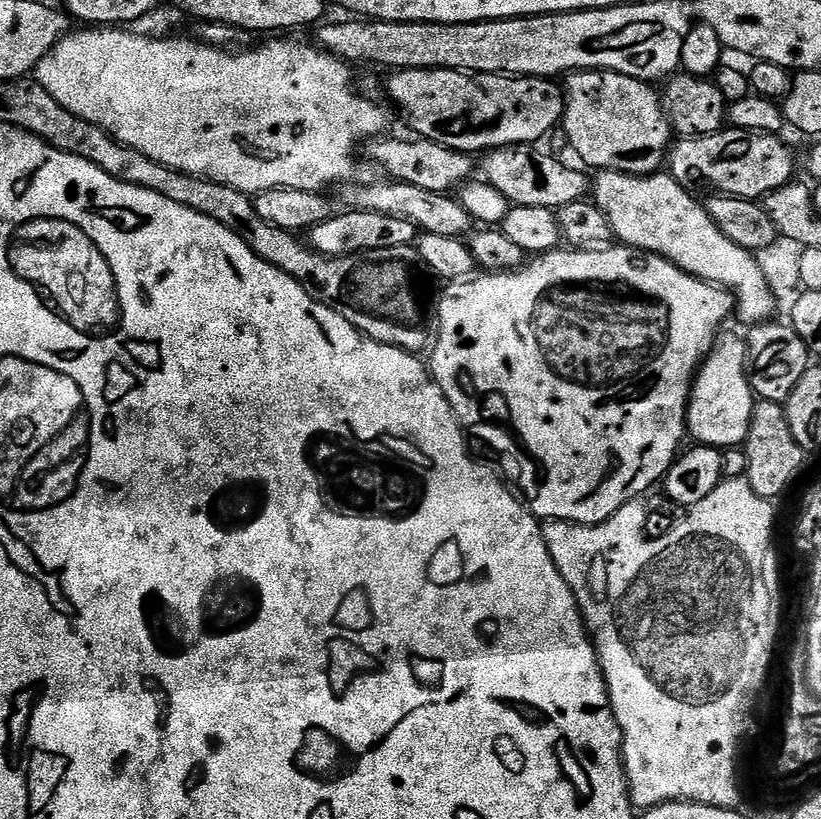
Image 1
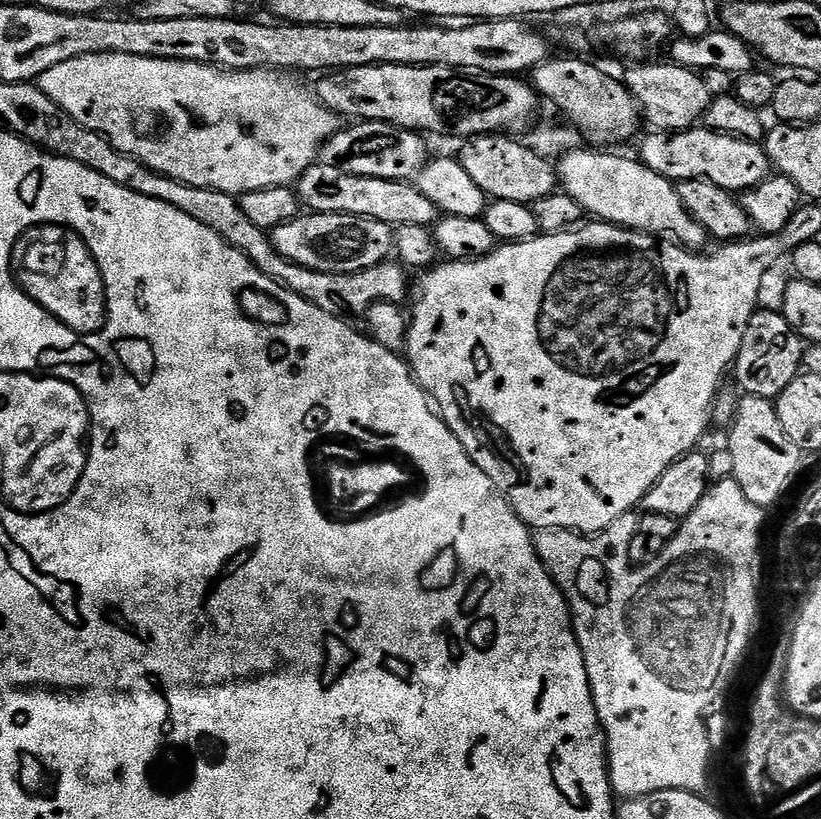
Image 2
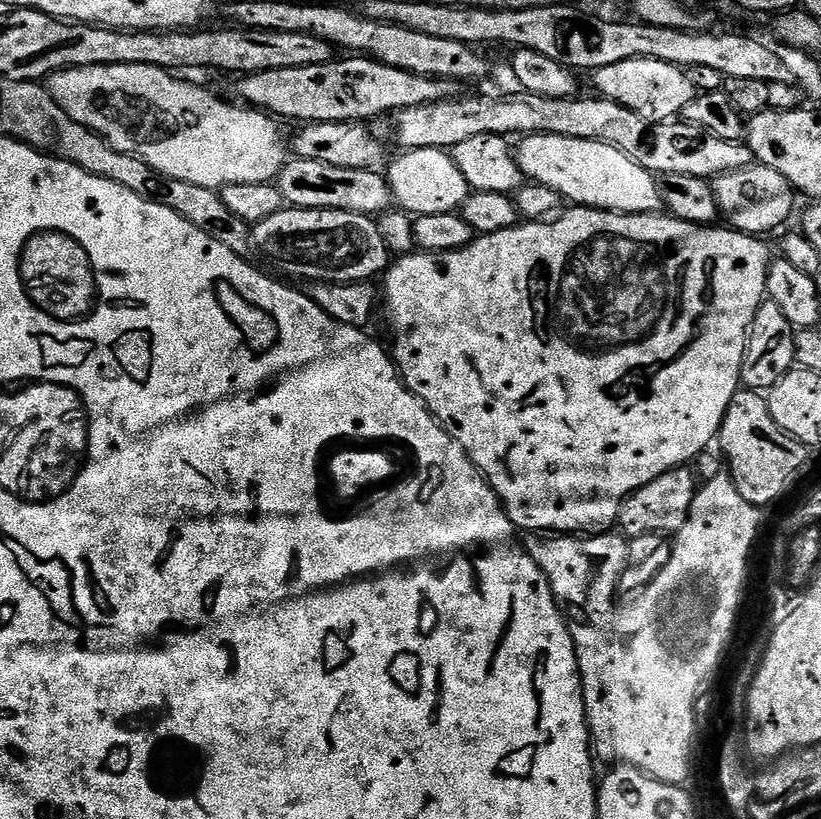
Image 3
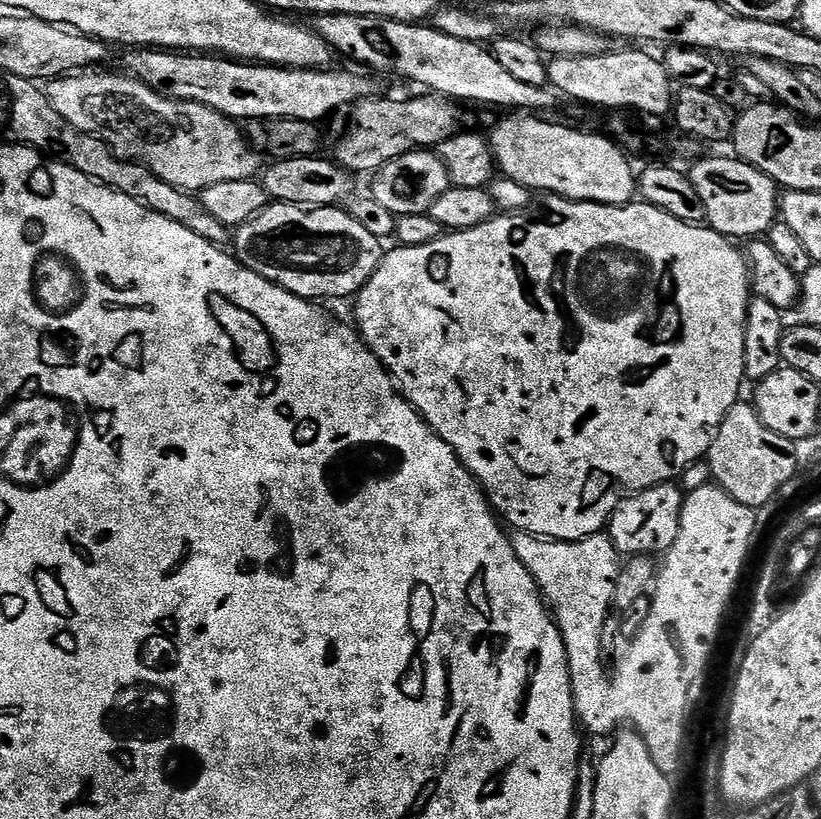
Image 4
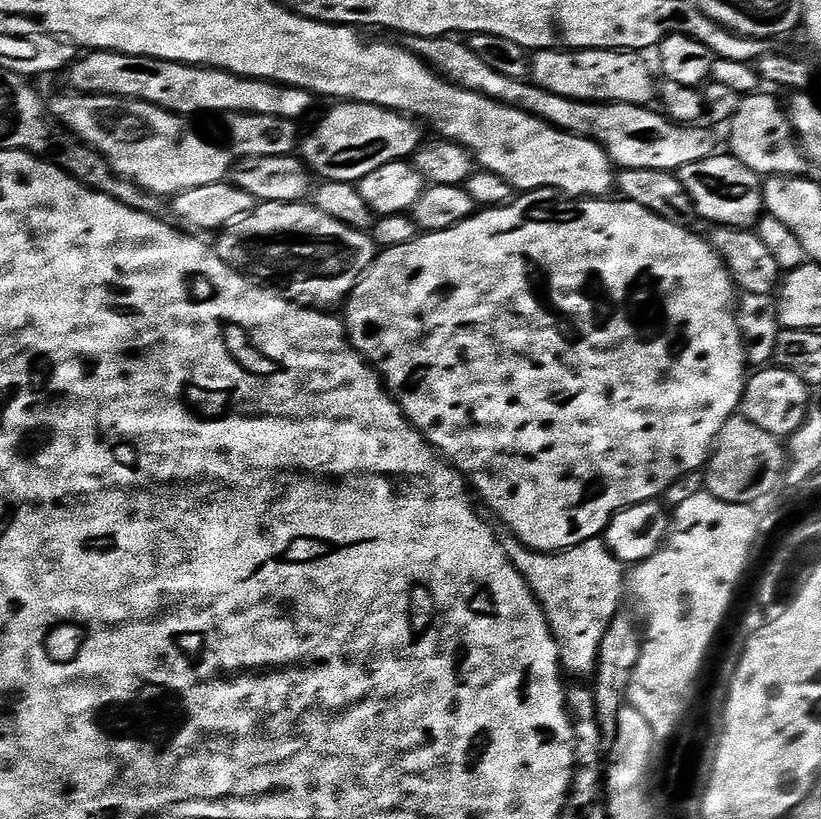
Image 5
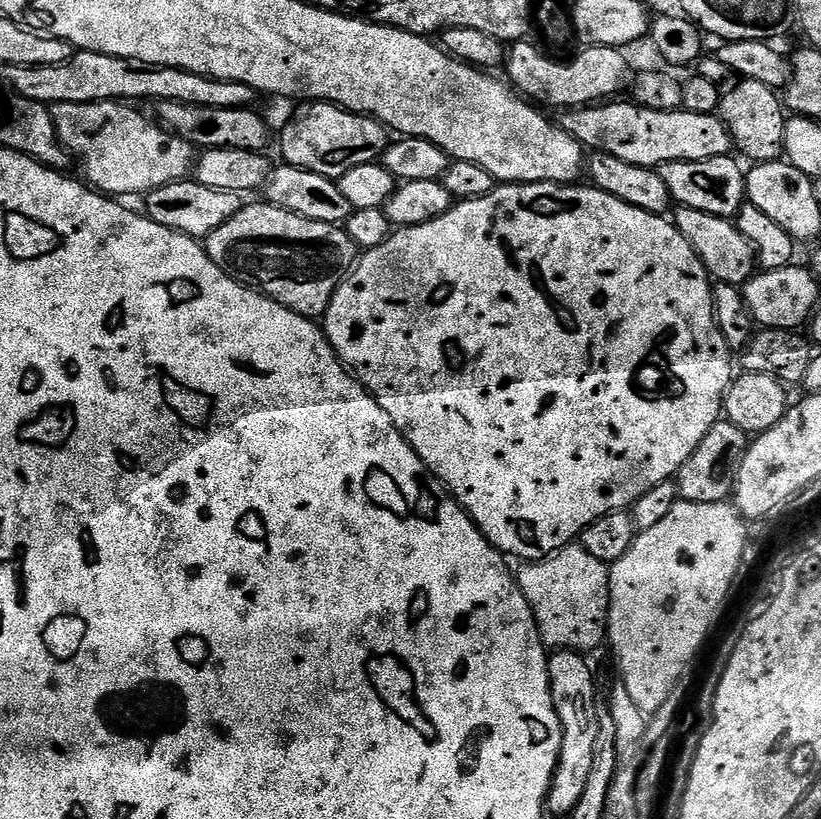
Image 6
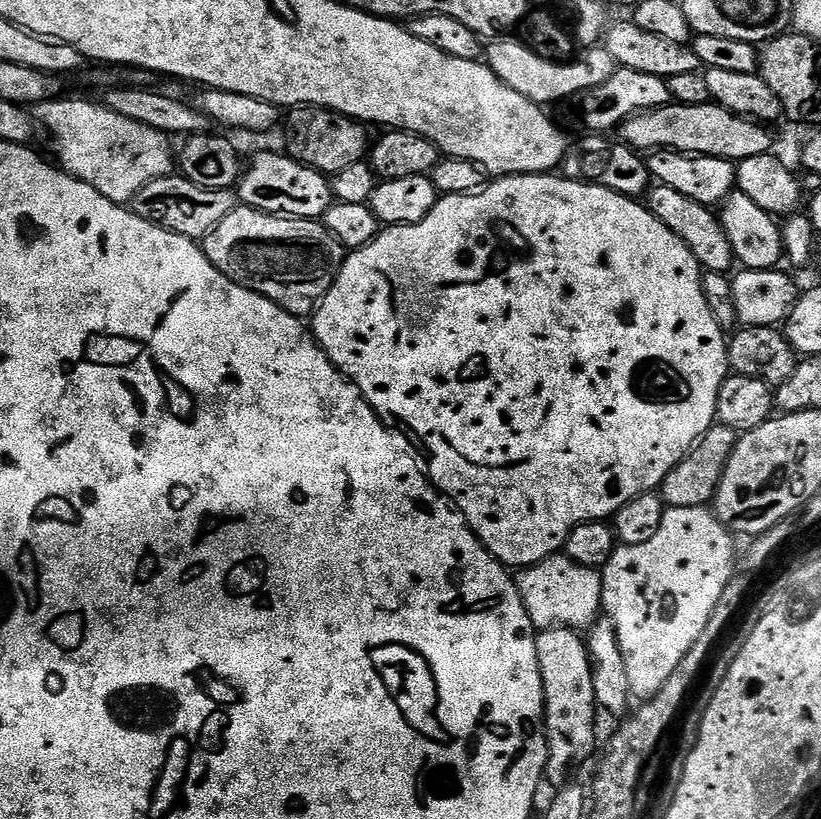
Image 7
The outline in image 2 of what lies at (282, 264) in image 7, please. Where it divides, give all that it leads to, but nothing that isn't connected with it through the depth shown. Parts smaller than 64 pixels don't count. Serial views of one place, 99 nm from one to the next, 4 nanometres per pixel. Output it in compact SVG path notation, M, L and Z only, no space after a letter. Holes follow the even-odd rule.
M337 212L301 214L296 219L271 229L270 235L272 245L278 254L282 254L282 258L319 272L361 272L370 266L385 263L394 252L393 225L378 222L374 218L347 216Z

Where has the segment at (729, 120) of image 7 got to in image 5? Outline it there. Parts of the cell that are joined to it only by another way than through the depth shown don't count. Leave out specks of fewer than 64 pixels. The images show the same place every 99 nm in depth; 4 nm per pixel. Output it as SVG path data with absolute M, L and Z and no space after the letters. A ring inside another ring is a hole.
M414 36L407 41L406 47L409 52L420 57L433 72L443 76L450 83L471 92L488 96L491 100L497 100L499 104L509 104L511 108L517 108L542 122L546 122L551 128L569 132L578 138L594 141L617 169L662 170L663 172L679 173L681 168L690 166L690 162L702 162L707 156L713 155L717 151L711 127L708 129L700 124L675 124L659 111L656 111L657 113L651 112L653 110L651 107L639 104L594 104L591 100L575 100L574 98L562 98L562 94L550 94L550 90L533 84L527 79L506 78L506 74L498 74L498 70L490 70L490 66L486 66L486 62L482 62L463 39L452 36L439 36L438 38Z

